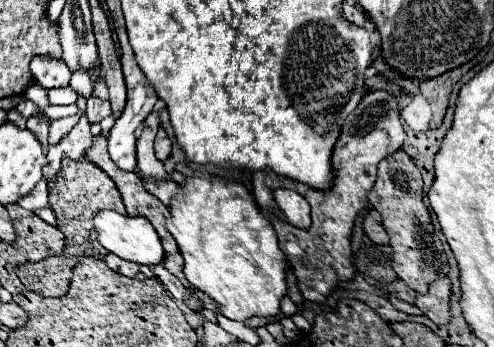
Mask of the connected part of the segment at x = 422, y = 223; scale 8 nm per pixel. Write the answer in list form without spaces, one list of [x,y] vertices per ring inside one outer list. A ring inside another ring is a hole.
[[[398,150],[390,158],[384,158],[378,166],[378,180],[368,194],[370,204],[380,212],[382,224],[388,232],[390,246],[394,250],[394,272],[418,294],[426,294],[430,282],[440,276],[448,276],[450,250],[440,238],[436,238],[430,212],[422,202],[422,176],[414,160]]]

